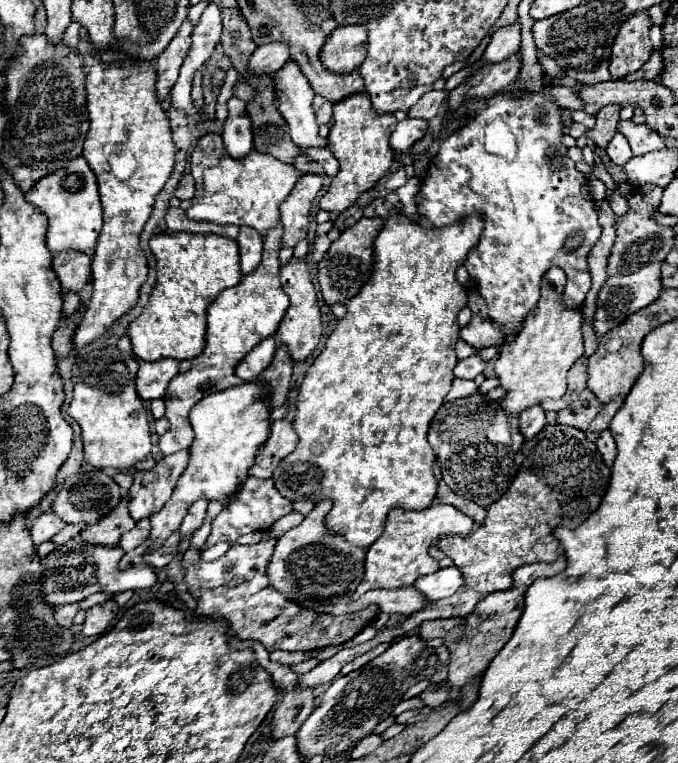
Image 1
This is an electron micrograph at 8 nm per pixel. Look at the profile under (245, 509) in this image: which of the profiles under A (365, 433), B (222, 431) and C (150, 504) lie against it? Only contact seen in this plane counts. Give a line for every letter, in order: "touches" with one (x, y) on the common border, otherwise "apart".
A: touches (280, 492)
B: touches (239, 488)
C: apart

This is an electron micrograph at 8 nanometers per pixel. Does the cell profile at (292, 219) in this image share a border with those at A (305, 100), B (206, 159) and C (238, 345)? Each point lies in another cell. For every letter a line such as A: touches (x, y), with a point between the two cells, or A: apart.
A: apart
B: touches (288, 195)
C: touches (282, 234)

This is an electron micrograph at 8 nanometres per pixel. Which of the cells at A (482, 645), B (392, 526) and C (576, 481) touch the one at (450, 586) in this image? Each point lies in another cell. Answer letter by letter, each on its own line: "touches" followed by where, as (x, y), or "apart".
A: apart
B: touches (424, 575)
C: touches (456, 590)

